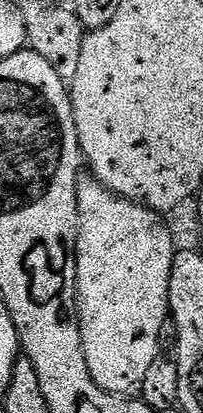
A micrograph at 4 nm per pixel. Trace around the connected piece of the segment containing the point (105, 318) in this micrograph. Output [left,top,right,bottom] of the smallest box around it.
[77,176,173,395]

